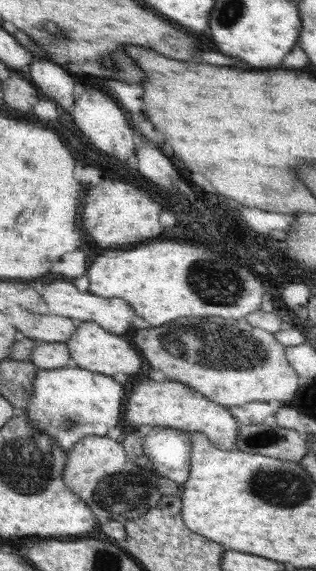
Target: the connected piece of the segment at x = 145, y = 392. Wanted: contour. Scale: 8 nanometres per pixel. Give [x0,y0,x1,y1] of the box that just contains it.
[123,378,239,450]

